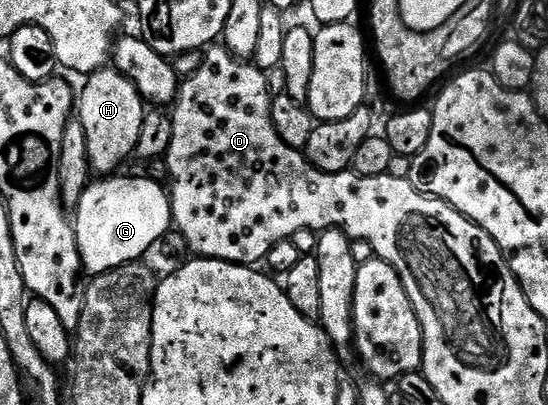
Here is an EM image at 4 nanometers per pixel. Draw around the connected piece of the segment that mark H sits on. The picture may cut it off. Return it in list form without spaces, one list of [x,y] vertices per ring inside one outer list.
[[[104,66],[98,72],[92,72],[86,77],[83,89],[77,92],[77,118],[81,126],[85,126],[85,142],[89,150],[89,162],[92,173],[95,174],[115,174],[127,159],[135,156],[137,138],[141,138],[141,122],[145,111],[145,101],[142,94],[125,78],[116,72],[114,67]]]

